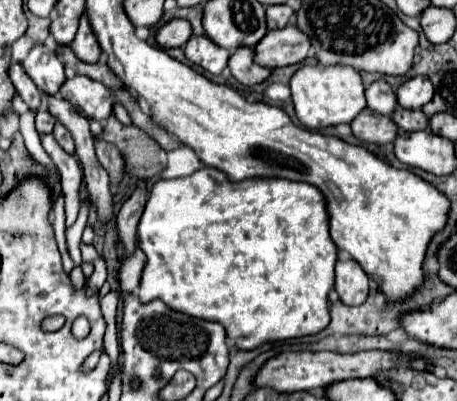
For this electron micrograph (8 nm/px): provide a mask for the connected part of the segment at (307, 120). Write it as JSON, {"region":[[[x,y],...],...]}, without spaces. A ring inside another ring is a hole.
{"region":[[[305,64],[291,76],[289,88],[295,114],[305,128],[327,128],[335,124],[349,124],[367,106],[363,96],[365,86],[361,82],[359,72],[343,64],[333,64],[333,66]]]}

